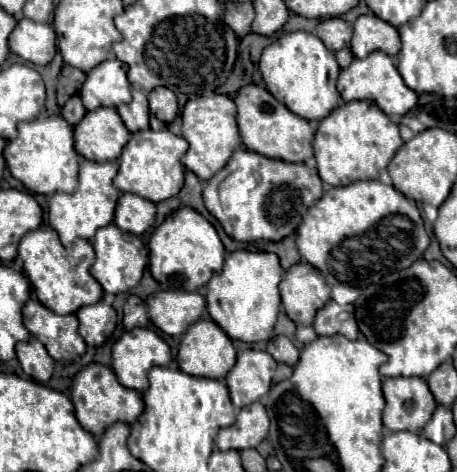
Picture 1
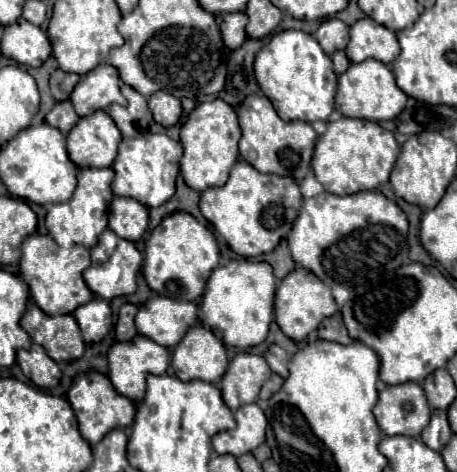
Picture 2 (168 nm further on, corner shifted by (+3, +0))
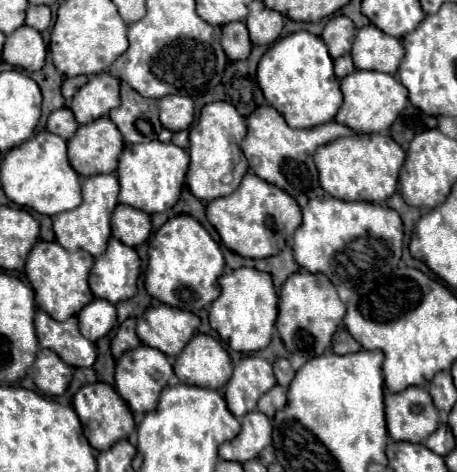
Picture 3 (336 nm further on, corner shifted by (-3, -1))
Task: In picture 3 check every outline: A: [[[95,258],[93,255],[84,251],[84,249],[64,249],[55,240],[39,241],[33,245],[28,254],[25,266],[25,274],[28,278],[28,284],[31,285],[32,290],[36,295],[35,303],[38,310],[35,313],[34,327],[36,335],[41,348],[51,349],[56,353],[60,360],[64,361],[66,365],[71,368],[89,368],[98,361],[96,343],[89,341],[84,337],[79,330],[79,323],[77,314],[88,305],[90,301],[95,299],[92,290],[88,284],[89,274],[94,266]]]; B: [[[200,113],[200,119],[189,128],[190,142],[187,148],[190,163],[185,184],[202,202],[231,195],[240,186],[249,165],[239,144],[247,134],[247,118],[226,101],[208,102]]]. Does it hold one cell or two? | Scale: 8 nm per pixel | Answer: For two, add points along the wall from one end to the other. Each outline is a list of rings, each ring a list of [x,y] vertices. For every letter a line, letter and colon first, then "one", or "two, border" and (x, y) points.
A: two, border (38, 309), (44, 310), (55, 320), (63, 321), (69, 316), (76, 316)
B: one

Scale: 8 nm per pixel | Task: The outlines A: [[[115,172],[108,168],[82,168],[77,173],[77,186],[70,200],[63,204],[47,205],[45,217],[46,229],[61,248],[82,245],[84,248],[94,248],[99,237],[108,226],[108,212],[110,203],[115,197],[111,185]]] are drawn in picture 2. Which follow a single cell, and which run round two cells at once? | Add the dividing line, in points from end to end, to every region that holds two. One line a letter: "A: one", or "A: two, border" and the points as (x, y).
A: one

